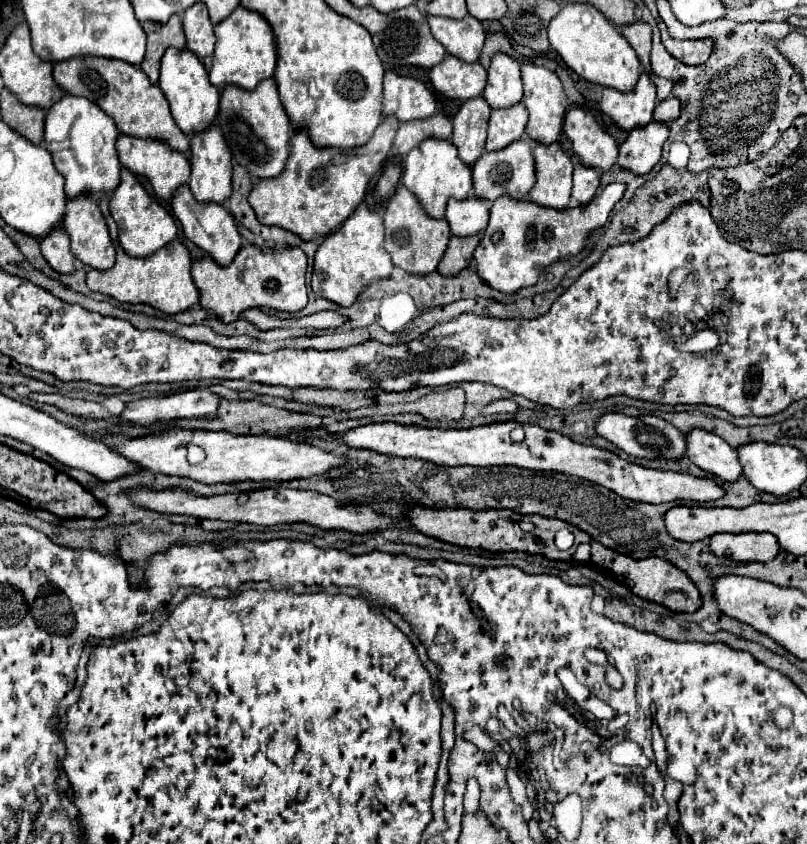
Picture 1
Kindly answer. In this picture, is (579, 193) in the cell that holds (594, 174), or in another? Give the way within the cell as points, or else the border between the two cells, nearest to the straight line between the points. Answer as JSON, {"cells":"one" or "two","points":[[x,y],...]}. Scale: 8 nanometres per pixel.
{"cells":"one","points":[[580,183]]}

